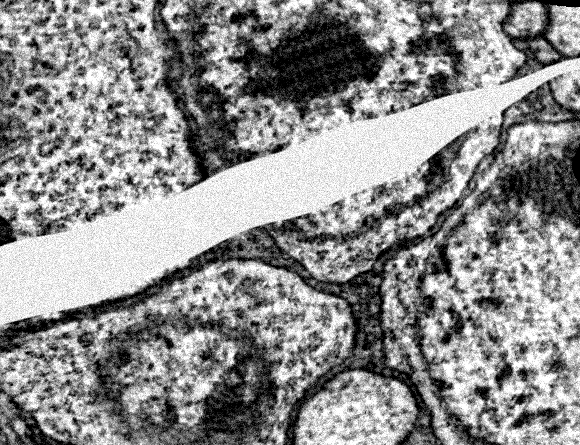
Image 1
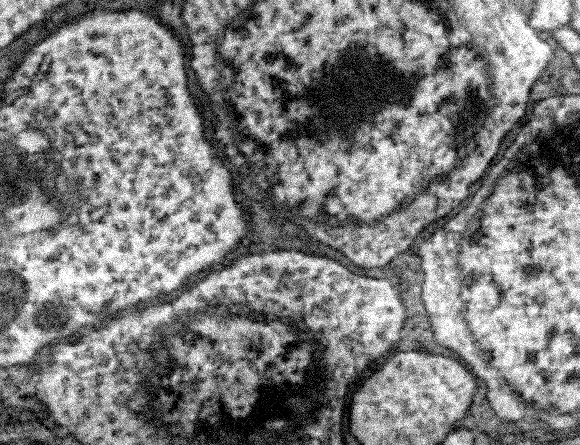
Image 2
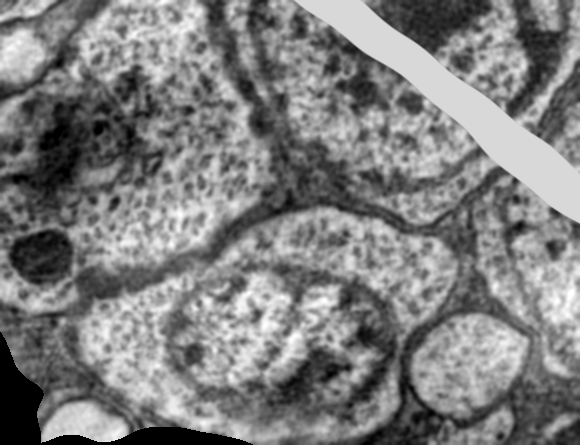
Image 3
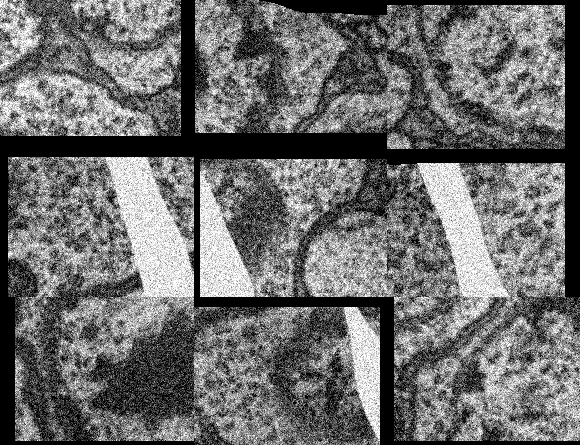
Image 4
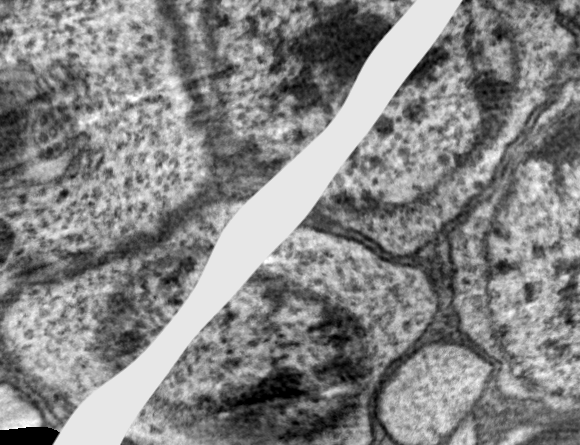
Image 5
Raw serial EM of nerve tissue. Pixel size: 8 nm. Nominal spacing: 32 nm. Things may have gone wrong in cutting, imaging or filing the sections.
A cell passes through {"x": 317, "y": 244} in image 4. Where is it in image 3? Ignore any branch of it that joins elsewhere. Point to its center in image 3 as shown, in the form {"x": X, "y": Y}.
{"x": 461, "y": 369}

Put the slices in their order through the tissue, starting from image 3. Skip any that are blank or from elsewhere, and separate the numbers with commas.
3, 5, 2, 1, 4

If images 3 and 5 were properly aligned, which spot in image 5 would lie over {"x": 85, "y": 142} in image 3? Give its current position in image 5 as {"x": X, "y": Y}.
{"x": 33, "y": 132}

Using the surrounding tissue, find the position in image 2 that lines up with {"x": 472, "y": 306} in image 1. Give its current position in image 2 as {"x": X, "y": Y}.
{"x": 513, "y": 274}

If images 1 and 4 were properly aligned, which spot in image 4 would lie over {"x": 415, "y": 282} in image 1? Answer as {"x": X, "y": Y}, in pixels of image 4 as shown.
{"x": 448, "y": 398}

